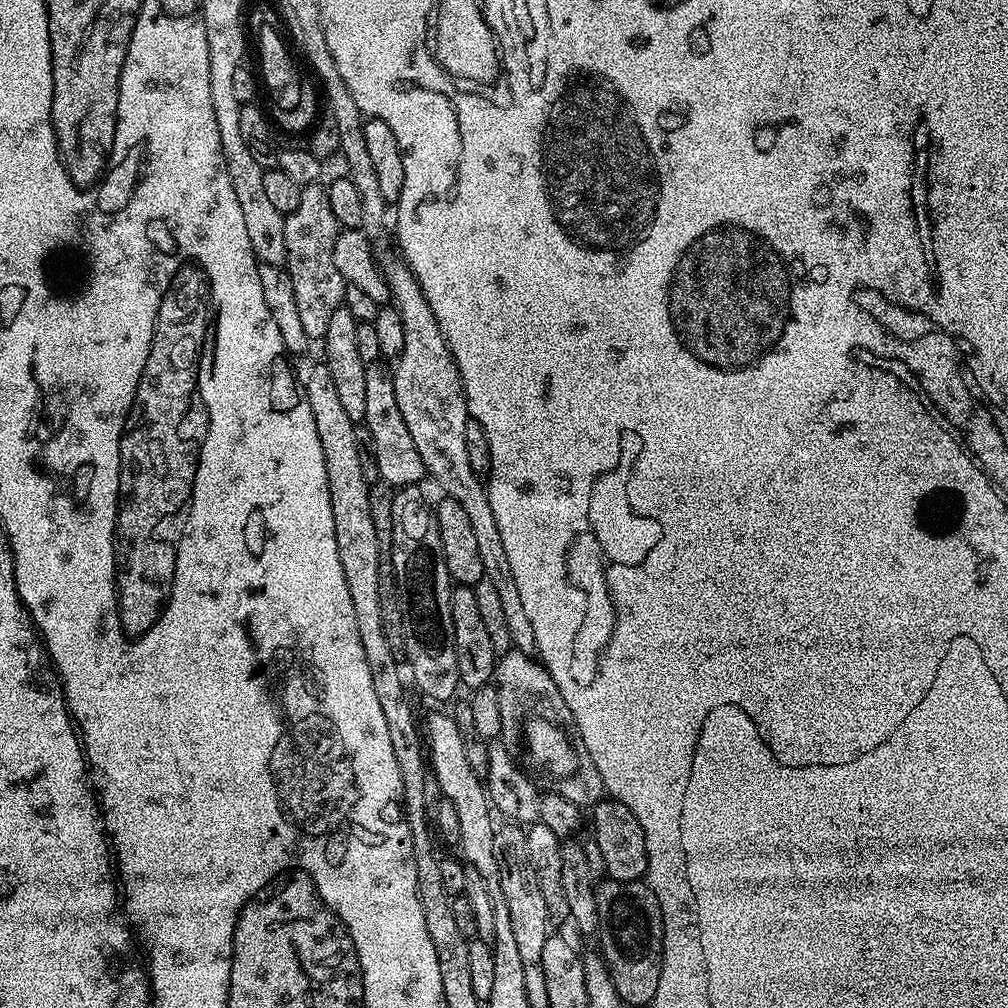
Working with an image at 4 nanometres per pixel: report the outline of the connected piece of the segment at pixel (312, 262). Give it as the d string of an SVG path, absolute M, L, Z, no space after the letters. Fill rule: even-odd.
M317 182L302 187L302 198L298 210L284 217L288 263L286 270L294 282L294 302L298 302L298 315L302 318L302 330L306 330L309 341L323 341L330 314L344 303L345 282L334 266L334 242L342 231L340 223L330 210L327 187Z

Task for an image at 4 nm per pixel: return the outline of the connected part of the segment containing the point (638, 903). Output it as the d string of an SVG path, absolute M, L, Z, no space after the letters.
M604 878L596 885L596 901L598 902L598 945L604 963L608 966L608 973L614 982L614 990L624 999L625 1005L651 1005L654 994L658 994L658 978L660 967L664 965L664 919L656 895L647 883L639 880L614 880Z

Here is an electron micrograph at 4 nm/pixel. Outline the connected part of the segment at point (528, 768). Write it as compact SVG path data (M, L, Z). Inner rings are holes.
M505 652L496 661L494 683L502 713L499 739L528 779L545 793L553 792L581 806L591 806L605 799L598 766L594 766L594 758L590 758L582 738L576 734L568 740L564 724L572 724L572 715L543 664L525 652Z

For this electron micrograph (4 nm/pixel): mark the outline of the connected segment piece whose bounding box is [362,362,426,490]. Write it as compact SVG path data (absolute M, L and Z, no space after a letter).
M377 362L368 365L366 370L366 414L362 424L368 428L374 442L374 454L377 456L378 474L381 480L390 482L393 488L411 488L421 483L420 479L425 479L424 463L422 454L418 454L418 446L414 446L414 438L410 438L410 429L406 422L402 422L402 410L398 410L398 397L394 394L394 382L392 372L384 369L383 363Z

